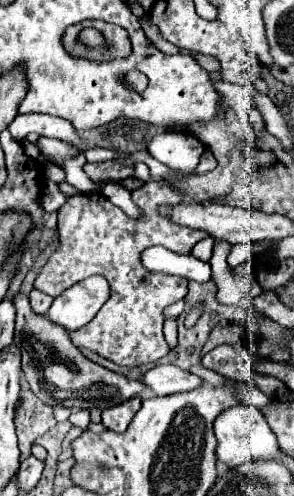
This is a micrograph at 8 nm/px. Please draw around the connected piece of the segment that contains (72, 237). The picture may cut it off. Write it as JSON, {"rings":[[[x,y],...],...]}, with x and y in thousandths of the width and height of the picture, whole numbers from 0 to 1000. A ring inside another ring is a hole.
{"rings":[[[510,365],[449,385],[449,401],[490,425],[476,446],[442,442],[347,389],[265,389],[231,397],[197,425],[197,498],[136,542],[116,571],[129,587],[190,599],[252,571],[299,563],[299,554],[354,554],[374,571],[374,603],[299,655],[238,671],[238,683],[265,704],[293,700],[401,736],[531,732],[571,716],[578,704],[551,671],[551,627],[639,591],[639,567],[626,558],[503,550],[476,522],[483,506],[517,494],[551,494],[605,514],[639,514],[653,498],[701,478],[694,466],[592,454],[537,433],[537,413],[605,413],[633,405],[633,397],[571,377],[571,369]]]}

